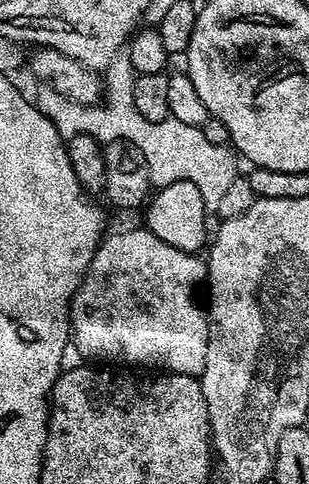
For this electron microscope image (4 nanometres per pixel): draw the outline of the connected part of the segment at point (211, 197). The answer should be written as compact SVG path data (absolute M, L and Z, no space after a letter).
M123 52L116 55L104 71L104 101L99 105L85 106L68 100L49 84L39 85L39 90L34 94L35 79L26 72L17 75L16 88L26 98L32 99L38 110L48 116L48 120L52 120L63 140L77 134L87 134L100 143L115 138L128 140L136 144L136 148L144 152L144 160L148 160L151 187L174 188L179 184L189 184L202 193L207 211L217 211L226 189L240 174L240 170L234 167L234 158L229 154L231 151L225 146L210 143L201 128L180 124L180 120L175 118L169 117L159 122L144 120L144 116L136 112L136 104L132 100L135 77L129 53Z

